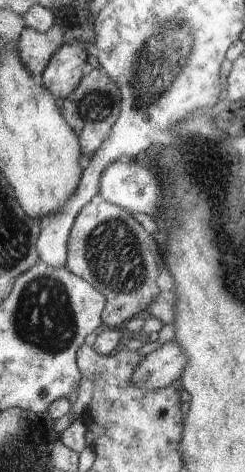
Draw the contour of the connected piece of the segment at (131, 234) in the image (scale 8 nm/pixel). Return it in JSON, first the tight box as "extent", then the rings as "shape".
{"extent":[68,201,160,329],"shape":[[[90,201],[76,219],[68,243],[68,269],[92,285],[106,297],[108,305],[102,313],[104,327],[122,329],[136,313],[146,311],[160,293],[156,279],[160,275],[160,247],[154,237],[128,213],[128,209],[110,201]]]}

